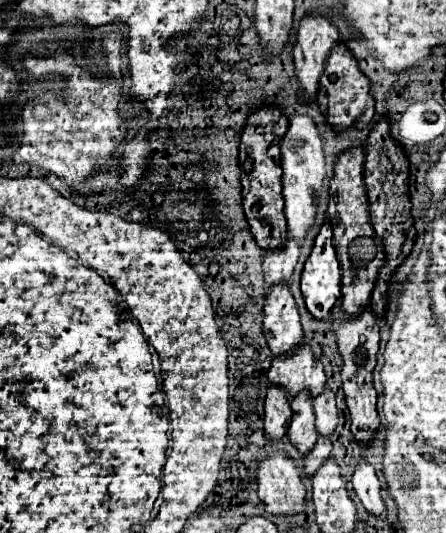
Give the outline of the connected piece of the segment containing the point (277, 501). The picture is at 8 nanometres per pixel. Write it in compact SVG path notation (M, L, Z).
M270 452L264 460L260 460L258 468L258 496L266 504L268 514L288 516L288 514L300 514L304 512L304 496L306 488L300 478L300 470L296 462L286 456L284 452Z

